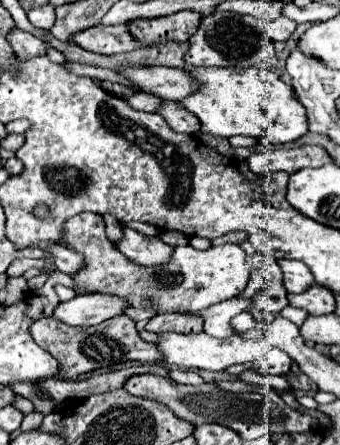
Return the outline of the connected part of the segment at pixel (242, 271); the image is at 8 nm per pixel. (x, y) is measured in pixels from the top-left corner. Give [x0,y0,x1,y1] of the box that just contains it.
[64,213,250,313]

